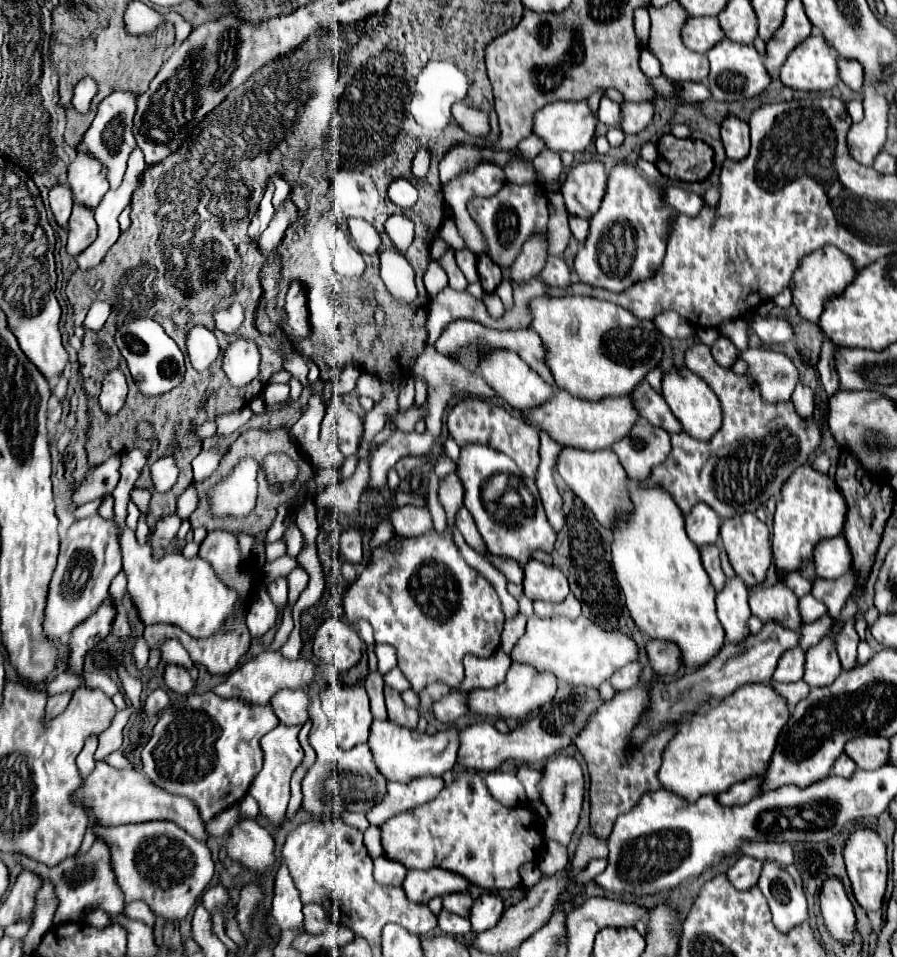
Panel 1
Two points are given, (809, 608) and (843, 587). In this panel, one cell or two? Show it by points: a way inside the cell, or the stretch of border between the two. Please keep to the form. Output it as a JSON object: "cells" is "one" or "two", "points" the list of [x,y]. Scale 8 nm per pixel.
{"cells":"two","points":[[810,594],[816,600],[819,600],[822,604],[826,605],[827,615]]}

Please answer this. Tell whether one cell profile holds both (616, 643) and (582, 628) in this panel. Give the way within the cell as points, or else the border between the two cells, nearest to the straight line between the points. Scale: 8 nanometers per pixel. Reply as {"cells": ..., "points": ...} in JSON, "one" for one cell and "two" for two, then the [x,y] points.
{"cells":"one","points":[[590,644]]}

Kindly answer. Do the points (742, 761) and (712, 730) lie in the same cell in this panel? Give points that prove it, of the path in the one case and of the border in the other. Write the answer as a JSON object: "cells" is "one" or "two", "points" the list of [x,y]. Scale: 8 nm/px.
{"cells":"one","points":[[730,744]]}

